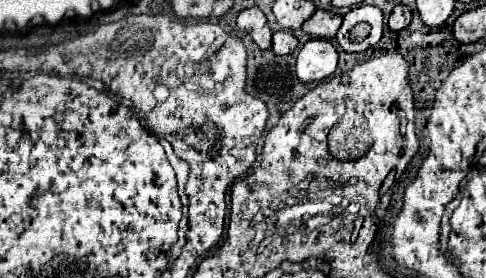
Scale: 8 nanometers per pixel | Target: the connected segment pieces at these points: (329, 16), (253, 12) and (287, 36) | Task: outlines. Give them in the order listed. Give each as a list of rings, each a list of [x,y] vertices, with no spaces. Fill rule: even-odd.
[[[315,10],[315,14],[303,24],[303,32],[315,38],[333,38],[341,28],[343,18],[329,10]]]
[[[253,6],[253,8],[247,8],[247,10],[241,10],[239,16],[237,16],[237,26],[241,30],[247,30],[253,38],[253,42],[261,48],[261,50],[267,50],[271,46],[271,28],[267,24],[267,18],[265,14],[261,12],[259,6]]]
[[[275,32],[271,50],[275,54],[291,54],[293,48],[297,48],[297,44],[299,44],[299,40],[291,32]]]

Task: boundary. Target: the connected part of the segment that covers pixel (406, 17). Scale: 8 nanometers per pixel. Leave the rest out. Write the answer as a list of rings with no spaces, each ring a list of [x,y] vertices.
[[[399,4],[393,12],[391,12],[391,16],[389,16],[389,28],[391,30],[403,30],[403,28],[407,28],[409,26],[409,22],[411,22],[411,8],[409,6],[405,6],[405,4]]]

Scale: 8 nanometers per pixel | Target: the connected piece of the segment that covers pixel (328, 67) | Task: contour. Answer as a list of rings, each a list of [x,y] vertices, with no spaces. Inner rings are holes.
[[[309,40],[297,56],[297,76],[301,82],[323,80],[337,68],[337,50],[329,40]]]

